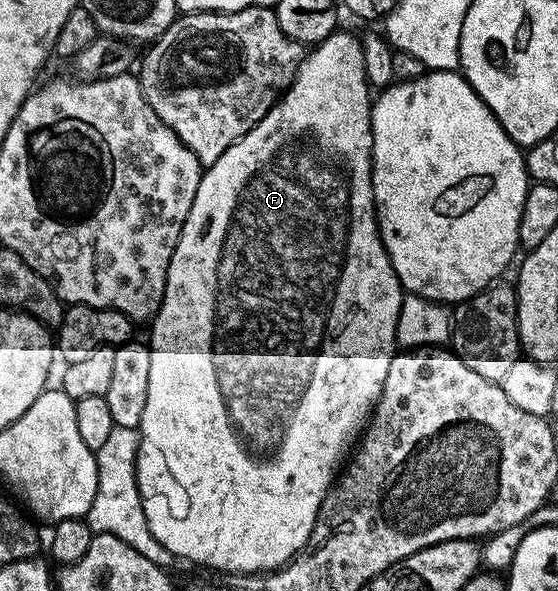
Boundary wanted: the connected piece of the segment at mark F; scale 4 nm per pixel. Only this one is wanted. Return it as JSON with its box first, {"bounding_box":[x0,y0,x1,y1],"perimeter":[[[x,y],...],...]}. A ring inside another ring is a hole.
{"bounding_box":[135,30,405,574],"perimeter":[[[336,30],[329,38],[325,38],[320,44],[314,45],[304,55],[299,72],[294,82],[288,86],[287,91],[279,97],[279,101],[217,162],[206,165],[201,182],[197,186],[197,194],[193,198],[193,206],[189,210],[189,218],[185,218],[185,226],[181,230],[181,238],[173,250],[173,258],[169,262],[169,274],[163,301],[159,311],[153,317],[151,328],[151,361],[149,362],[149,395],[145,397],[145,414],[141,414],[141,422],[137,429],[139,434],[139,453],[135,469],[137,470],[137,486],[141,494],[141,506],[145,510],[145,522],[149,522],[149,530],[153,538],[165,546],[180,561],[192,560],[195,564],[204,564],[207,568],[216,568],[226,574],[266,574],[276,571],[289,563],[294,556],[309,542],[309,534],[317,522],[317,514],[321,510],[321,502],[327,497],[328,490],[337,479],[337,473],[341,465],[348,459],[353,445],[360,439],[361,433],[367,426],[371,413],[375,411],[375,404],[379,401],[381,390],[385,386],[385,374],[389,374],[389,362],[397,354],[395,343],[395,331],[397,330],[397,318],[401,310],[401,302],[405,295],[399,284],[397,274],[391,265],[389,254],[383,245],[383,239],[379,237],[379,221],[375,218],[375,199],[373,198],[373,186],[371,185],[371,147],[373,146],[373,134],[371,133],[371,105],[373,92],[367,83],[365,74],[365,54],[363,53],[362,39],[351,32]]]}

